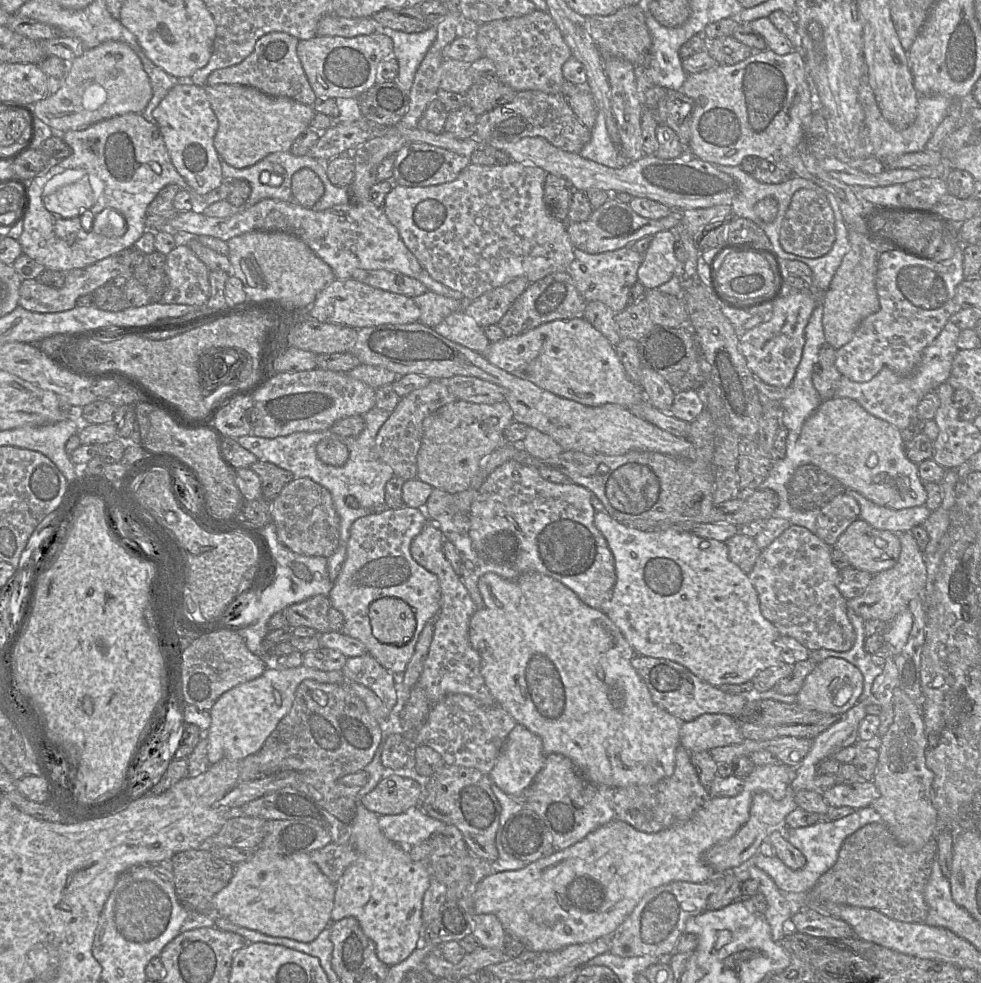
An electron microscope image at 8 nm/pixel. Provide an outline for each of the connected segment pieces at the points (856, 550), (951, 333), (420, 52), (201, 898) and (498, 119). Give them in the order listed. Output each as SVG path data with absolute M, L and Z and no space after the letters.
M862 519L854 521L841 534L833 547L839 549L846 556L852 568L866 571L872 575L894 567L901 552L901 544L897 534L878 530Z
M948 320L935 340L923 349L916 368L908 375L900 375L886 368L864 383L841 376L834 398L851 398L873 416L889 422L900 431L905 429L911 419L916 417L916 409L922 398L950 377L953 360L959 351L957 339L960 332L961 330Z
M430 26L419 33L404 33L384 28L386 34L393 42L393 57L398 62L397 82L407 92L413 85L414 77L436 38L435 26Z
M207 848L190 849L176 853L168 863L173 873L175 892L180 903L187 909L212 915L213 897L231 880L235 865L213 855Z
M526 90L517 92L511 102L478 116L475 137L486 144L490 141L513 142L525 137L543 137L563 151L579 153L590 141L591 130L578 120L562 93Z

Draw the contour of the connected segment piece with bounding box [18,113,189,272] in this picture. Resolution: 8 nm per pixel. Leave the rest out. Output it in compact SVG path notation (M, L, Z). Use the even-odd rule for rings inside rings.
M127 113L99 121L83 130L68 130L63 134L63 139L71 148L70 156L51 165L44 173L28 182L30 205L18 239L22 253L48 270L68 272L85 268L115 256L126 248L134 247L136 241L147 230L146 210L159 191L169 184L177 184L181 189L189 190L186 180L172 164L158 125L148 122L142 113ZM150 162L161 166L160 174L153 171ZM112 211L119 212L125 219L126 225L121 235L107 237L93 229L83 229L81 216L93 215L93 221L99 216L105 221L110 219Z

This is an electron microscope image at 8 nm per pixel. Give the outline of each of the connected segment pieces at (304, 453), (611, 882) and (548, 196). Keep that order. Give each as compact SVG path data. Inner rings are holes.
M376 406L363 414L364 429L356 437L342 437L329 430L320 432L297 432L287 436L276 438L263 438L253 435L246 435L236 438L237 442L259 461L270 462L282 469L290 471L294 479L308 477L314 482L325 487L332 496L334 507L340 521L339 545L333 555L327 558L328 576L332 583L337 578L346 558L346 548L350 536L350 528L355 520L373 512L377 506L385 504L385 485L394 476L390 466L381 461L376 453L376 437L382 425L390 417L392 412L387 412ZM325 438L338 439L349 451L349 457L342 466L332 466L323 463L316 454L316 447ZM347 496L354 496L360 507L349 507L345 499Z
M780 762L777 764L755 766L754 770L743 779L743 789L738 795L734 797L711 798L710 801L687 822L657 833L645 833L639 831L622 821L613 821L605 824L589 833L584 839L573 844L572 846L561 851L555 851L552 855L538 859L522 869L496 872L486 876L479 882L474 893L473 911L475 914L494 914L497 916L506 934L515 936L524 944L525 949L534 952L556 951L572 944L590 943L601 937L610 938L609 935L613 934L613 932L634 910L636 905L648 891L671 882L686 881L692 883L702 883L716 876L717 874L703 861L704 853L712 846L730 839L742 826L747 823L750 817L751 800L754 794L758 792L765 792L768 793L773 799L781 800L787 794L793 777L794 769Z
M547 173L543 195L547 214L556 220L567 222L569 203L573 191L565 178Z

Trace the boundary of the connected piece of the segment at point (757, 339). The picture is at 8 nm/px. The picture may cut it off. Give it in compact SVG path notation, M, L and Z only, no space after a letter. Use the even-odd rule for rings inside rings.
M815 289L787 290L773 303L766 321L746 330L739 337L739 350L756 379L772 386L791 385L803 352L805 328L823 293Z

